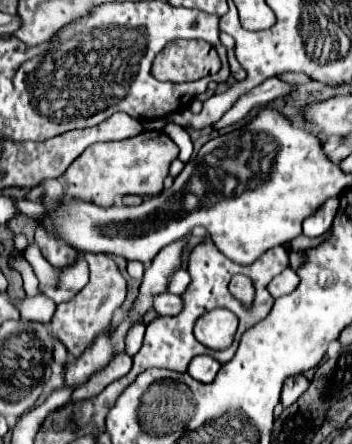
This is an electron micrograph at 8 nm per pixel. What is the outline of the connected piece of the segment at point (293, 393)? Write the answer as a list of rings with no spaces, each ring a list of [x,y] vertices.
[[[303,375],[297,377],[289,377],[289,381],[285,381],[285,389],[281,391],[281,405],[289,407],[293,405],[293,401],[297,401],[309,387],[309,381]]]

